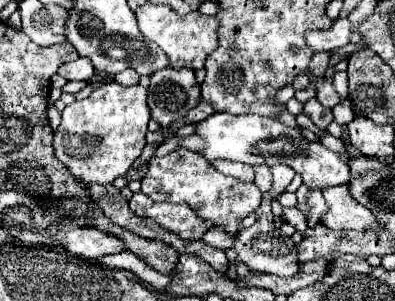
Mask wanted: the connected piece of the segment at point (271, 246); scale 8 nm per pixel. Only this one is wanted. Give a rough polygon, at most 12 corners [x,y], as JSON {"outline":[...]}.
{"outline":[[268,194],[232,246],[254,274],[298,272],[292,238],[274,228]]}

